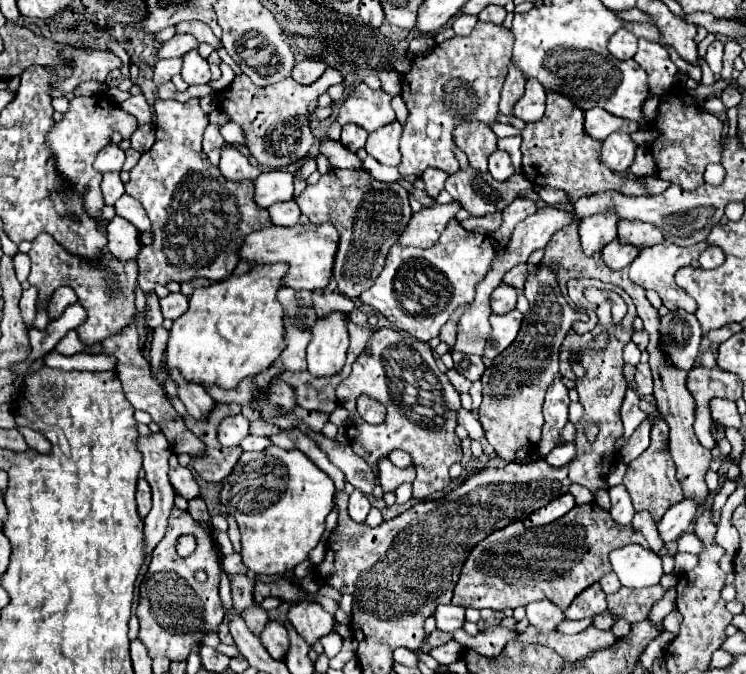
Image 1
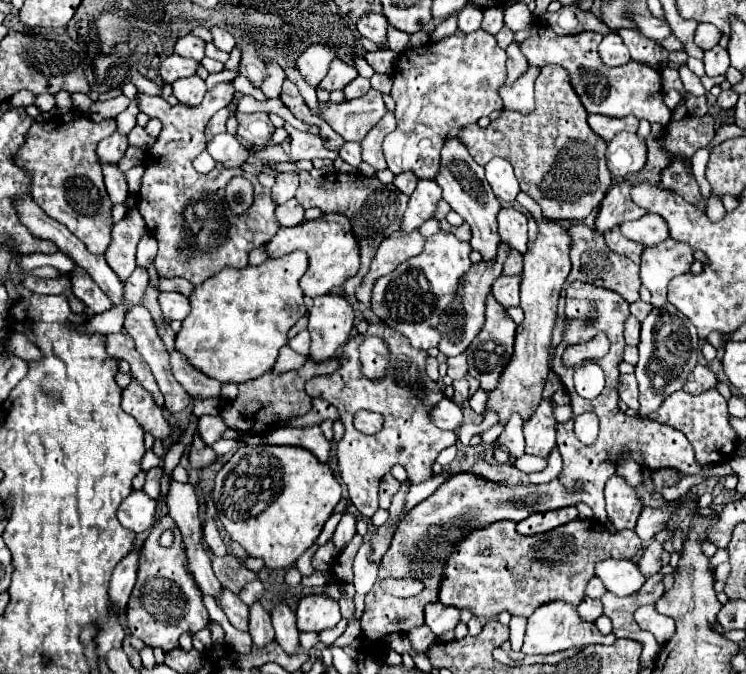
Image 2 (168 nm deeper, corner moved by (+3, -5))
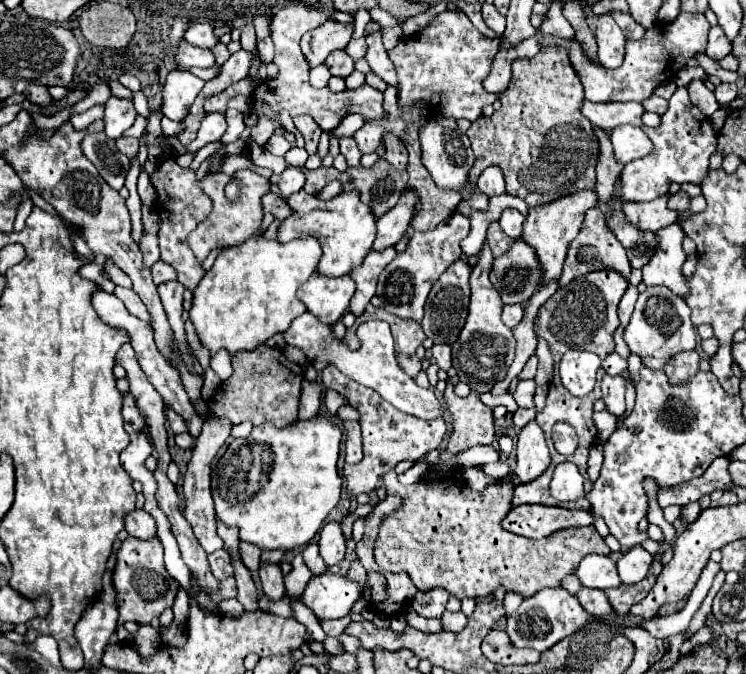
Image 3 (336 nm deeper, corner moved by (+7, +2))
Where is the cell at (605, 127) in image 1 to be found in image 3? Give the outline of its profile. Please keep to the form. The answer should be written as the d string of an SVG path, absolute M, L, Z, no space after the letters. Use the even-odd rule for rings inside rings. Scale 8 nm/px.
M585 102L581 104L581 114L595 126L601 126L603 130L613 130L621 124L641 126L643 106L639 102L617 102L617 104L593 104Z

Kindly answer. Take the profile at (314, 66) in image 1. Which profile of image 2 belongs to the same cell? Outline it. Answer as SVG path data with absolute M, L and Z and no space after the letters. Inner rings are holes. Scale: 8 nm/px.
M311 45L305 49L305 53L297 59L297 69L303 75L303 79L311 85L317 87L319 81L327 75L329 63L335 59L335 53L329 47L323 45Z

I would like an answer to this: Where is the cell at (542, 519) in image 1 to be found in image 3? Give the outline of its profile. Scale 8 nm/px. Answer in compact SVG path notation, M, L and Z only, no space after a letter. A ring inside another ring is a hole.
M513 506L501 526L525 538L545 538L571 526L591 526L595 516L587 510L565 510L553 506Z

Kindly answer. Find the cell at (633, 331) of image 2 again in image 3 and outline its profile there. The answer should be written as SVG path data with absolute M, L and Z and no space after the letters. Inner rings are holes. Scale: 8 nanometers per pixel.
M629 286L627 292L623 294L621 302L619 302L619 320L621 320L621 326L623 328L629 324L629 318L631 318L631 312L633 312L633 306L635 306L637 296L639 296L637 286Z

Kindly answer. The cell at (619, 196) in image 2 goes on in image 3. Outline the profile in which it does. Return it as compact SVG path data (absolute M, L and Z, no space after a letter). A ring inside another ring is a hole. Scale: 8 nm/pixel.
M677 88L669 100L669 110L661 116L659 128L645 128L645 134L655 144L655 150L641 158L625 164L621 172L621 196L625 202L645 202L659 198L669 192L669 184L693 182L701 184L709 170L709 156L717 148L717 132L711 126L711 120L689 102L687 88Z

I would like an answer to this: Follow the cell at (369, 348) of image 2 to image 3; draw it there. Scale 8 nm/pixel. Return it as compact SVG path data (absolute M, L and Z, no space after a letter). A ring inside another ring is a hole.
M305 312L299 318L293 320L291 328L287 332L283 332L283 338L289 346L295 346L299 350L305 352L307 360L315 366L315 368L323 368L327 364L337 366L339 372L343 372L347 378L373 388L383 400L387 400L389 404L393 404L395 408L411 414L411 416L419 416L419 418L439 418L443 416L443 402L435 396L433 388L419 388L413 378L409 374L405 374L401 370L401 366L395 360L395 352L393 352L393 336L389 330L387 322L381 320L369 320L365 324L359 326L359 340L361 340L361 348L359 350L349 350L331 330L331 326L325 326L323 322L317 322L317 318L313 318L313 314Z

